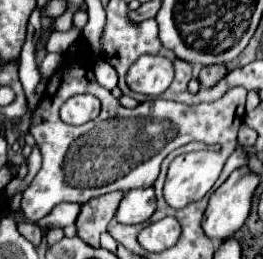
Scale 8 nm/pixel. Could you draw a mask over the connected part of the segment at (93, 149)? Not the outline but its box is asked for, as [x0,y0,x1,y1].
[21,40,247,222]

